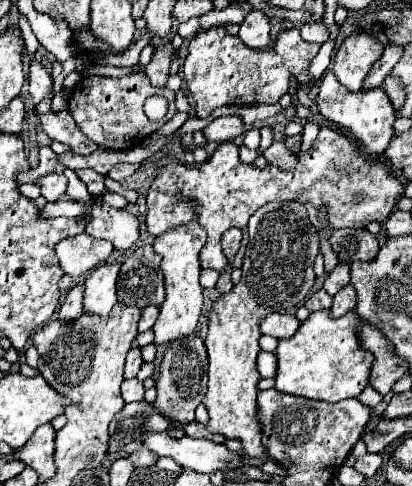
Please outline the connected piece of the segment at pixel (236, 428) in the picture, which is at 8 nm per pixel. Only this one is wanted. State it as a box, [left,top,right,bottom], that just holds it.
[202,202,318,458]

